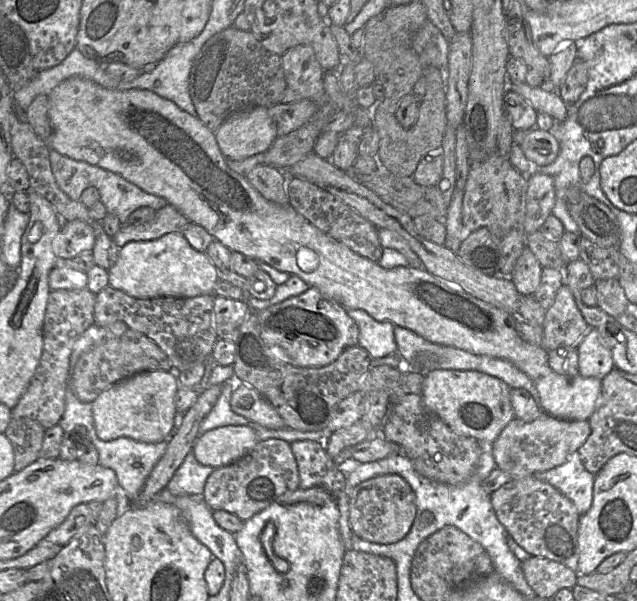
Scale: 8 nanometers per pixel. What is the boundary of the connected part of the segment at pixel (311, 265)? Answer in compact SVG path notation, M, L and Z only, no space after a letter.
M74 76L63 81L49 94L49 118L52 135L48 145L51 148L71 159L116 173L143 191L164 198L190 222L206 229L231 251L299 276L310 286L319 289L325 298L346 310L364 310L377 321L389 321L405 327L432 343L511 362L528 375L538 391L541 408L553 417L588 420L593 413L601 392L602 379L556 373L549 367L548 352L519 336L514 327L516 316L470 295L461 287L430 274L420 266L385 269L378 262L355 253L320 231L289 203L281 205L265 199L244 176L229 168L215 132L174 102L149 90L112 90L92 80Z

